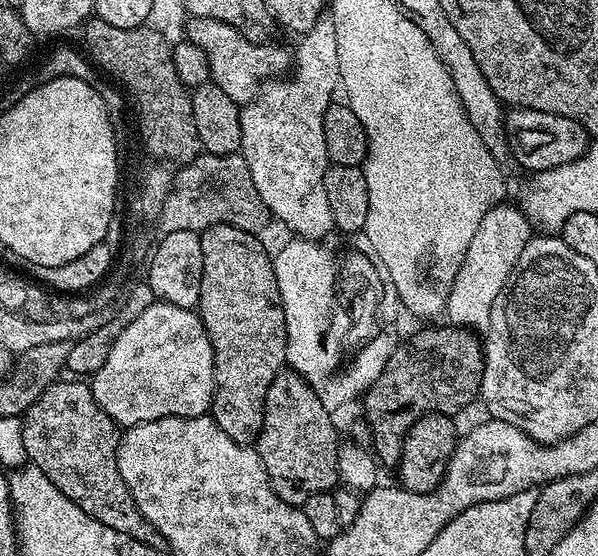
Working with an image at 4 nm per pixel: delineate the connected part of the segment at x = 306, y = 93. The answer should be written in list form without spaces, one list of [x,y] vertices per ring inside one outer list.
[[[321,18],[320,22],[314,25],[314,29],[306,32],[303,39],[304,52],[298,55],[300,71],[293,70],[287,77],[263,84],[260,94],[251,103],[243,104],[240,113],[242,141],[239,154],[244,156],[246,165],[249,166],[254,188],[258,189],[258,195],[267,205],[269,216],[273,220],[281,219],[292,230],[293,236],[320,241],[325,238],[323,235],[333,234],[334,231],[330,217],[330,201],[326,201],[324,184],[324,174],[330,166],[324,132],[324,114],[334,101],[335,95],[332,94],[340,87],[338,41],[334,37],[331,18]]]

